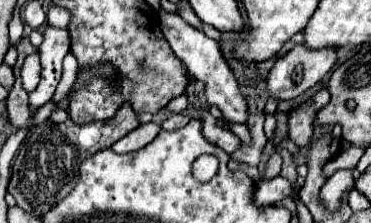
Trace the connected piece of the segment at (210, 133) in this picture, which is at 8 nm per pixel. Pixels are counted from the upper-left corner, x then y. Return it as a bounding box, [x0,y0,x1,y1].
[202,111,238,155]

